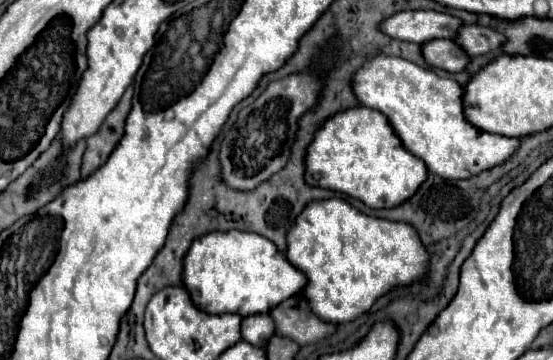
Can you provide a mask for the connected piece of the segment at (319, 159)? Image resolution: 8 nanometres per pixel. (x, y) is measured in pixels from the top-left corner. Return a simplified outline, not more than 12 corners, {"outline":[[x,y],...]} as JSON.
{"outline":[[366,106],[316,132],[306,182],[394,208],[426,164]]}

